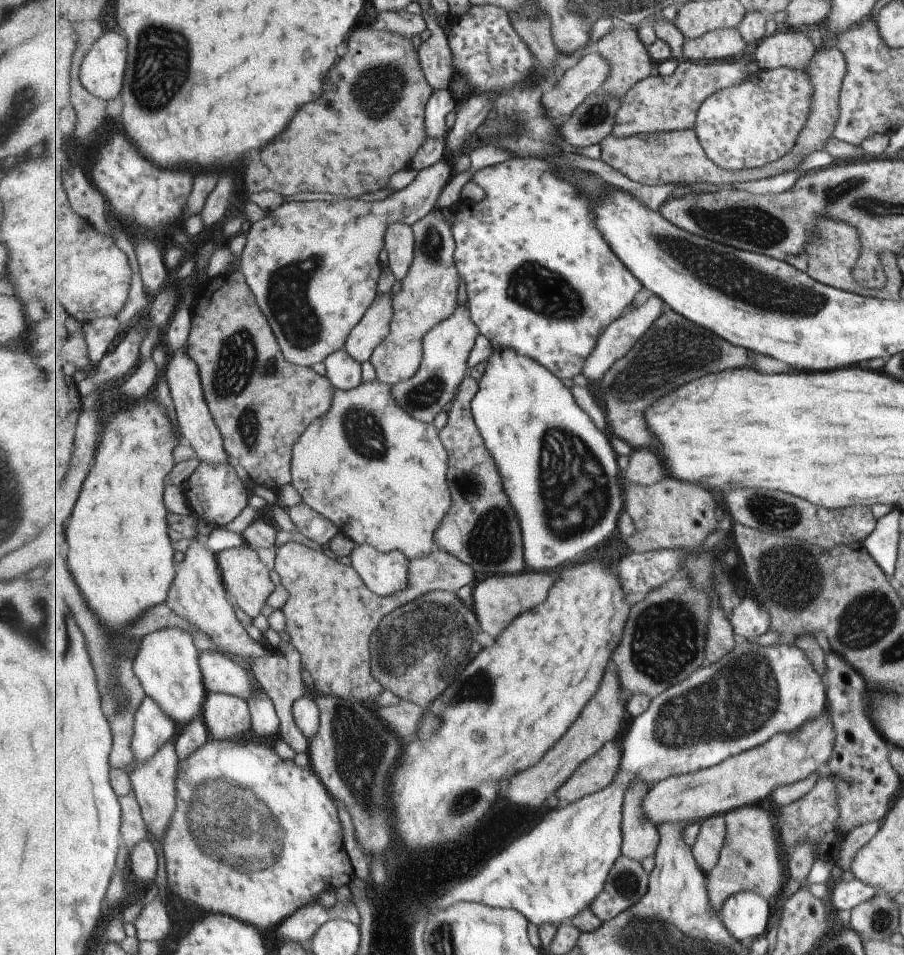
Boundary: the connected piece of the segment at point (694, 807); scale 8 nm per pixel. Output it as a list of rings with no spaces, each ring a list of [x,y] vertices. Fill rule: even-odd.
[[[820,712],[794,733],[781,733],[761,746],[725,759],[721,764],[651,786],[643,801],[646,817],[658,827],[664,822],[695,823],[758,803],[777,787],[805,780],[815,771],[821,771],[833,754],[835,740],[836,732],[829,712]]]

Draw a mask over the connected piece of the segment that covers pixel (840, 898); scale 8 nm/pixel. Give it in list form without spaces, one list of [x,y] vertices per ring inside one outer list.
[[[838,878],[831,887],[833,887],[833,890],[829,902],[836,910],[851,910],[854,906],[864,903],[873,897],[874,894],[877,894],[875,888],[863,884],[855,878],[847,883],[839,882]]]

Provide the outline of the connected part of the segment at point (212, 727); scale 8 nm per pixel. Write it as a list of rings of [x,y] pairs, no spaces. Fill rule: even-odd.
[[[208,693],[201,716],[215,739],[242,740],[254,737],[250,706],[244,698]]]

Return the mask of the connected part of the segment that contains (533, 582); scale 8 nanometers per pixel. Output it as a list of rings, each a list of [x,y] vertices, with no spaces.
[[[525,570],[517,574],[490,575],[482,582],[476,583],[474,587],[474,607],[482,630],[497,638],[519,614],[533,610],[539,604],[543,604],[549,596],[549,590],[555,584],[555,578],[549,572]]]

